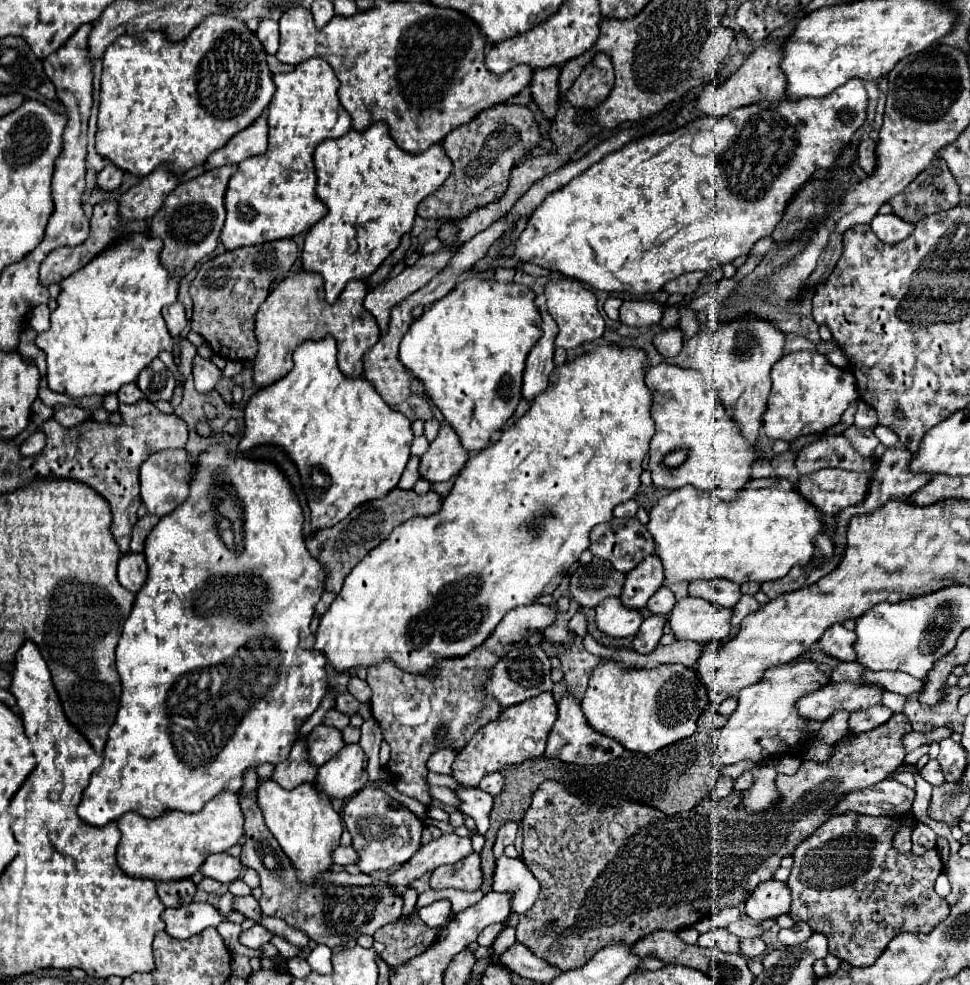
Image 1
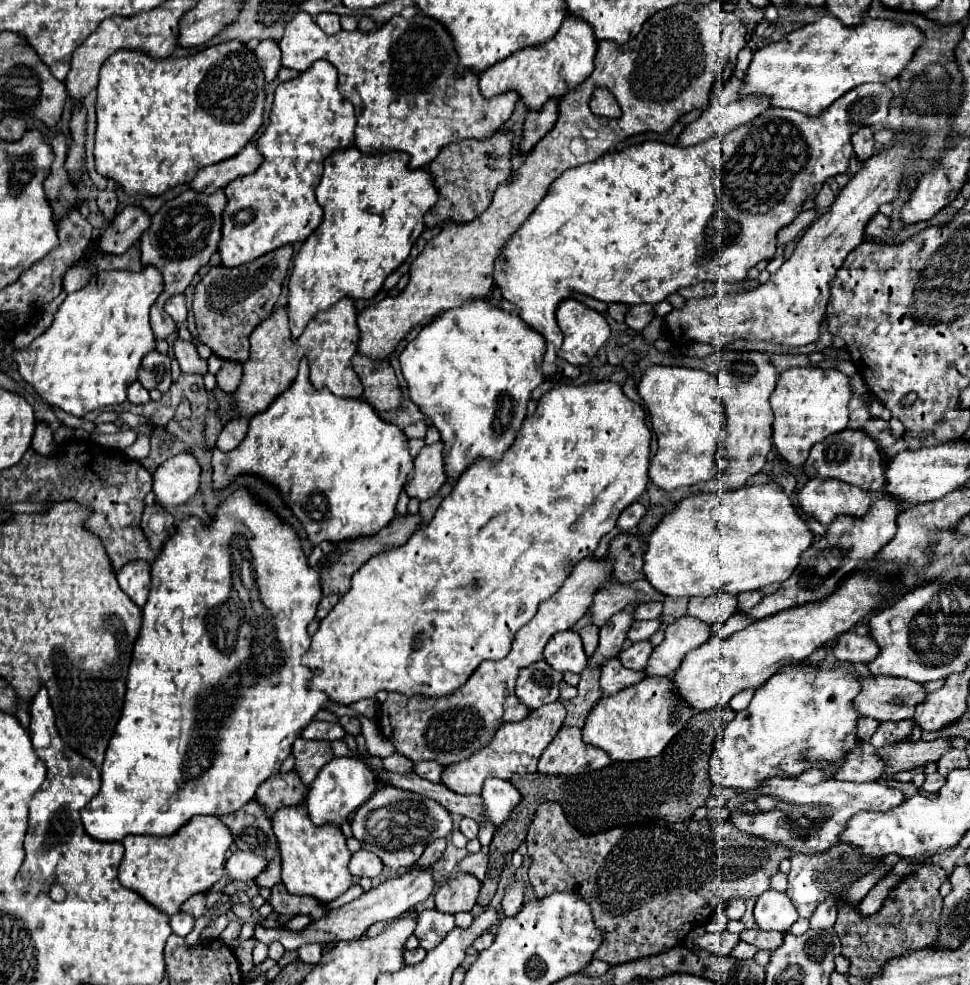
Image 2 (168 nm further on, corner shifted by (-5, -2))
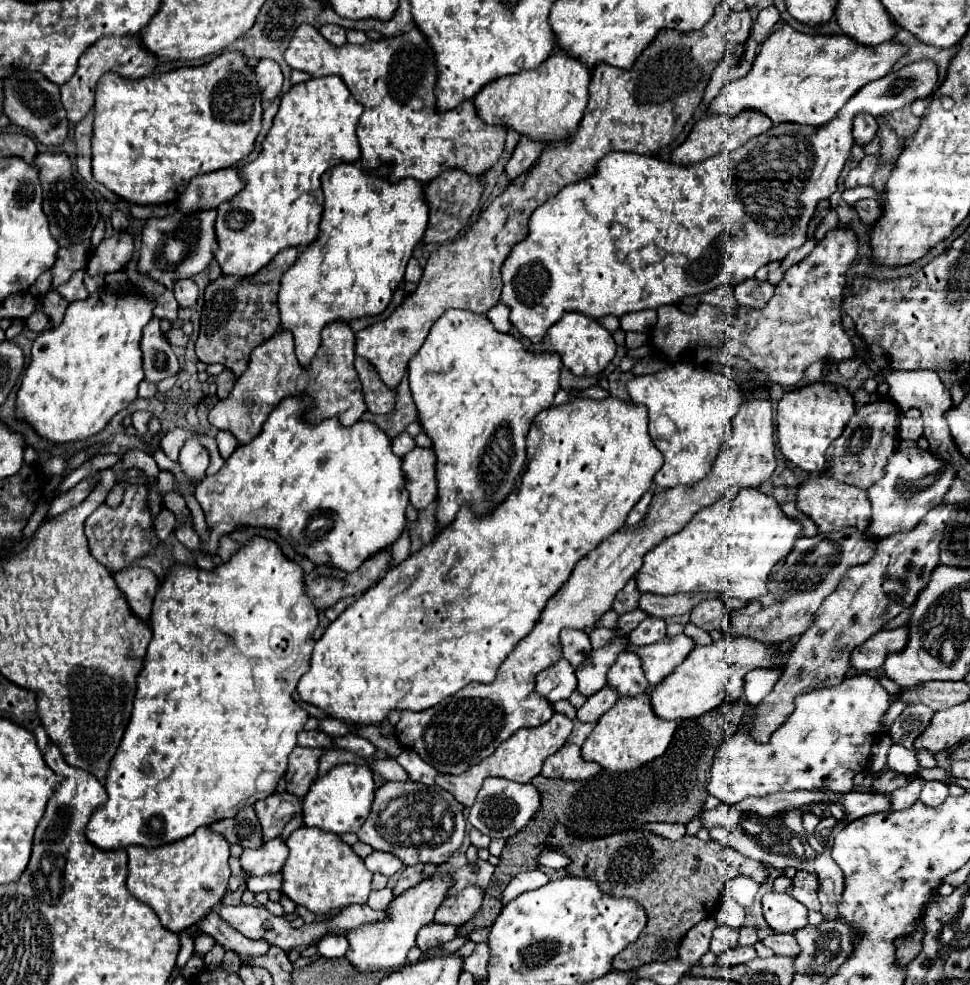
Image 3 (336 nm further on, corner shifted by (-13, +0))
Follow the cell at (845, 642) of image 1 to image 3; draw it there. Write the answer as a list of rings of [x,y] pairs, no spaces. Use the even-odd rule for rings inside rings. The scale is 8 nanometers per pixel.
[[[898,627],[894,631],[878,631],[852,651],[852,667],[856,671],[880,669],[884,665],[886,655],[902,651],[906,641],[908,641],[906,627]]]

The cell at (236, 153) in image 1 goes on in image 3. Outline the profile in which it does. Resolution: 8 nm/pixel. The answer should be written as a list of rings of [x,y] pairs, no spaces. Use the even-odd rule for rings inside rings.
[[[228,167],[212,171],[208,175],[196,175],[188,185],[188,191],[178,201],[180,211],[192,213],[198,209],[216,209],[220,203],[232,199],[244,187],[240,167]]]

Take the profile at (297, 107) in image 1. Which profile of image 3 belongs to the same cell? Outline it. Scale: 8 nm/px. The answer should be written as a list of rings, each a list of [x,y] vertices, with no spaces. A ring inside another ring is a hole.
[[[338,75],[314,77],[290,87],[290,91],[282,97],[272,129],[262,141],[262,151],[252,163],[246,163],[240,171],[246,181],[246,187],[236,193],[226,205],[218,207],[216,261],[220,263],[224,275],[254,275],[278,251],[286,247],[310,245],[316,239],[324,211],[320,177],[326,169],[338,163],[354,163],[360,159],[356,125],[362,111],[364,107],[352,97],[348,87],[342,83],[342,77]]]

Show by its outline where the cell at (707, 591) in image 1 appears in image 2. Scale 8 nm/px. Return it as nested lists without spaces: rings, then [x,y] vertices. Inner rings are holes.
[[[716,593],[710,597],[692,597],[688,603],[688,615],[698,617],[708,625],[720,625],[736,613],[736,597],[728,593]]]

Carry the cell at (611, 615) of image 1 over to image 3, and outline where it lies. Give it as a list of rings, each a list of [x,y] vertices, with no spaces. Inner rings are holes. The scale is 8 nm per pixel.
[[[646,617],[634,631],[628,633],[632,645],[650,645],[666,637],[666,621],[656,617]]]

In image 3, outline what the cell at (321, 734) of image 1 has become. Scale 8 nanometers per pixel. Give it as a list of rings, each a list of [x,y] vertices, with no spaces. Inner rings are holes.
[[[296,747],[292,755],[288,757],[288,791],[296,797],[304,797],[316,779],[318,773],[318,761],[322,757],[324,749],[312,749],[312,747]]]

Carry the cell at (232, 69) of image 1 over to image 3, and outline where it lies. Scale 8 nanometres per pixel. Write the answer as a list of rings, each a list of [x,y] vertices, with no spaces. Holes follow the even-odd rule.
[[[226,51],[226,53],[218,55],[214,61],[200,65],[200,67],[178,67],[178,69],[170,69],[160,75],[150,75],[150,77],[140,77],[140,79],[128,79],[114,71],[108,71],[98,81],[94,111],[96,111],[96,117],[94,117],[94,137],[92,137],[92,175],[98,183],[106,185],[110,191],[120,195],[124,201],[138,203],[138,205],[170,203],[184,193],[184,189],[192,177],[196,177],[200,173],[210,173],[216,169],[232,167],[238,161],[246,159],[250,155],[250,151],[254,149],[254,141],[262,129],[262,93],[256,83],[254,69],[248,65],[246,57],[240,51]]]

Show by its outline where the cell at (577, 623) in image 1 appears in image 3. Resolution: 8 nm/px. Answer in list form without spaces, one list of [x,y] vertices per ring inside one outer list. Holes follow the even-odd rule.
[[[594,627],[594,629],[590,631],[592,649],[604,647],[604,643],[608,643],[608,639],[612,639],[612,629],[606,629],[606,627]]]

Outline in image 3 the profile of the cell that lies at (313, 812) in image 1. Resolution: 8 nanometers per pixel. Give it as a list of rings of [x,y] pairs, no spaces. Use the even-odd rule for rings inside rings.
[[[302,825],[286,839],[286,845],[290,855],[282,867],[282,893],[292,897],[296,905],[304,905],[312,913],[322,915],[368,899],[372,891],[372,873],[364,867],[364,861],[352,851],[352,847],[340,839],[340,835]]]

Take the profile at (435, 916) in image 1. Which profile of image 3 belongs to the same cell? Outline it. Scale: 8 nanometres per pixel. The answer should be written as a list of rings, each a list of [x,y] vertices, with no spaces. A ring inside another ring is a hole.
[[[428,923],[424,925],[420,931],[418,931],[418,939],[416,939],[416,945],[422,949],[422,951],[428,951],[436,945],[442,945],[446,941],[452,941],[456,939],[458,935],[458,927],[456,925],[442,925],[442,923]]]

